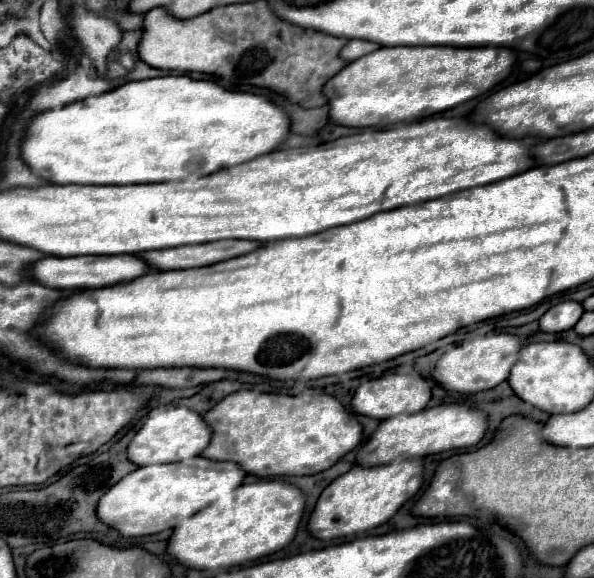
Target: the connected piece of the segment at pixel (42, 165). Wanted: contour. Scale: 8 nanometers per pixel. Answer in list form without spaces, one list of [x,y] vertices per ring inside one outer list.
[[[160,76],[160,78],[128,82],[124,86],[110,90],[110,92],[90,96],[82,102],[72,102],[72,104],[36,114],[26,128],[26,136],[22,140],[20,150],[22,150],[22,160],[26,162],[26,166],[36,176],[42,176],[46,182],[52,182],[52,184],[148,184],[148,182],[182,180],[186,176],[208,176],[208,174],[218,172],[222,168],[230,168],[230,166],[248,162],[256,156],[262,156],[262,154],[276,150],[286,140],[288,132],[290,132],[290,120],[286,118],[284,110],[280,106],[276,106],[274,102],[270,102],[266,96],[250,94],[250,92],[230,92],[230,90],[224,90],[222,86],[210,82],[210,80],[192,80],[188,76]]]

